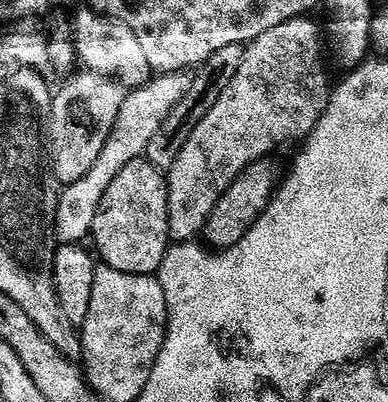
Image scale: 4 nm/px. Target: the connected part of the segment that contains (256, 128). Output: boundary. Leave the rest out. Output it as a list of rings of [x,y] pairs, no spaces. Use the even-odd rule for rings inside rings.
[[[298,18],[259,34],[245,48],[245,57],[231,78],[231,86],[219,94],[219,102],[211,106],[207,118],[191,130],[187,146],[179,150],[179,158],[167,170],[169,181],[169,238],[173,242],[193,242],[205,231],[205,223],[215,210],[215,202],[227,194],[231,182],[255,162],[272,157],[276,148],[284,146],[288,140],[304,141],[315,130],[329,105],[331,83],[325,73],[323,56],[323,32],[313,18]]]

